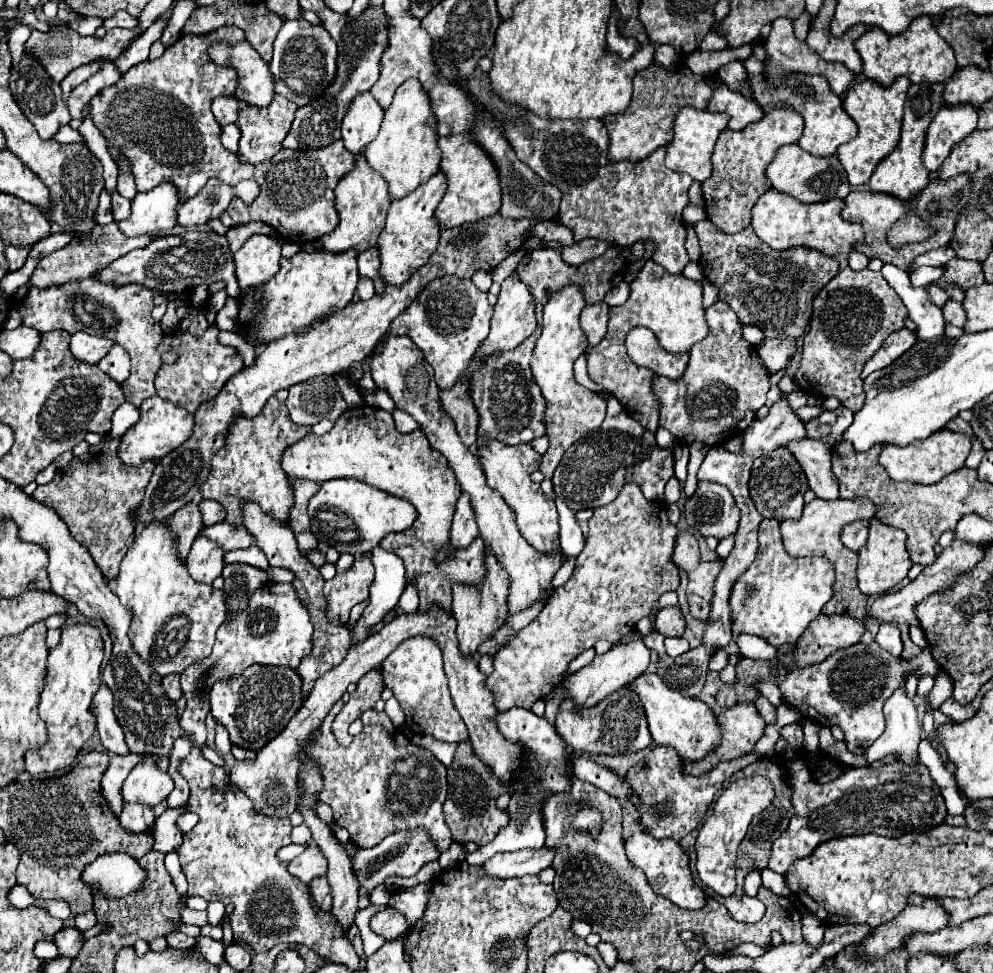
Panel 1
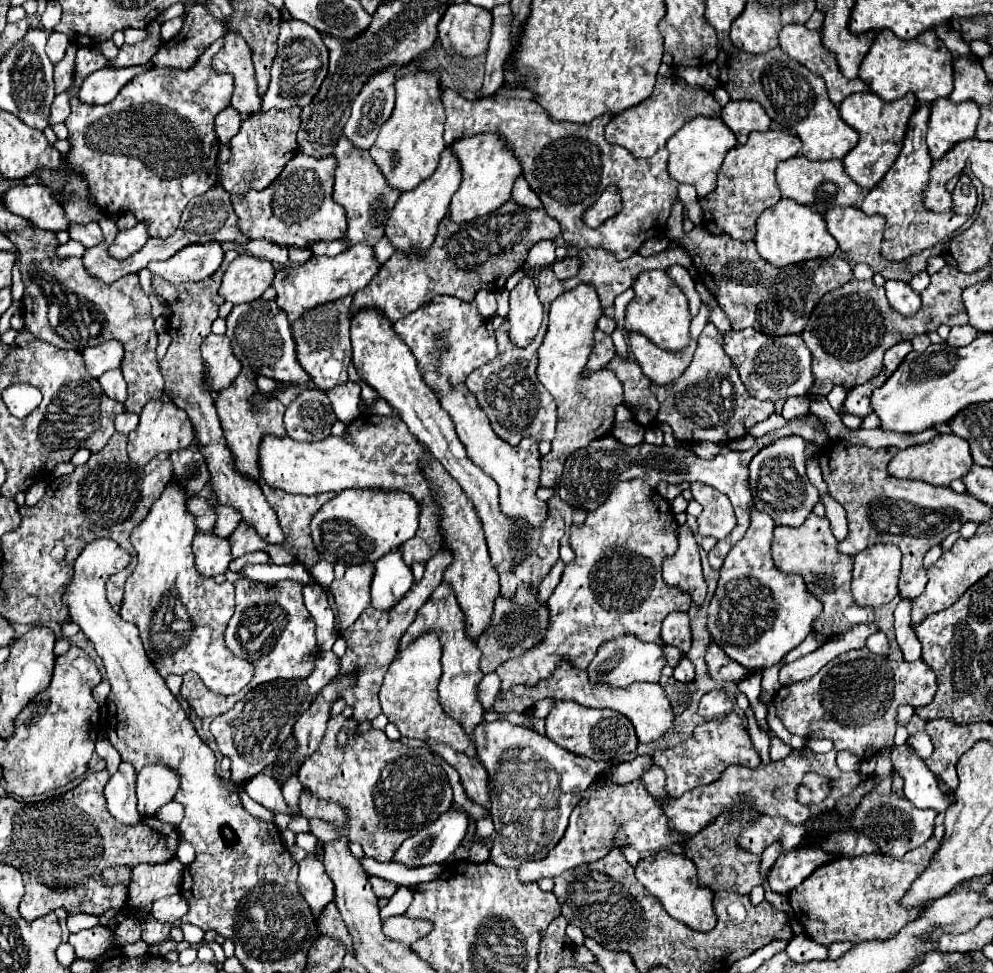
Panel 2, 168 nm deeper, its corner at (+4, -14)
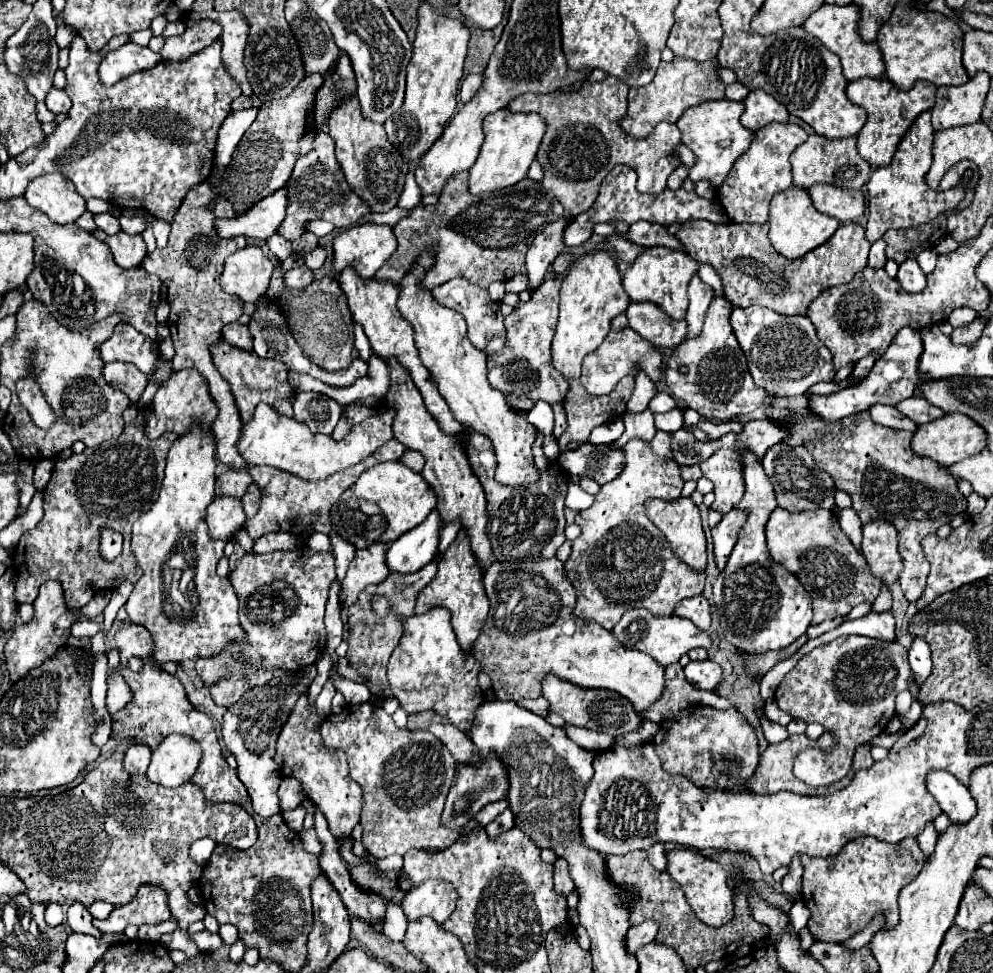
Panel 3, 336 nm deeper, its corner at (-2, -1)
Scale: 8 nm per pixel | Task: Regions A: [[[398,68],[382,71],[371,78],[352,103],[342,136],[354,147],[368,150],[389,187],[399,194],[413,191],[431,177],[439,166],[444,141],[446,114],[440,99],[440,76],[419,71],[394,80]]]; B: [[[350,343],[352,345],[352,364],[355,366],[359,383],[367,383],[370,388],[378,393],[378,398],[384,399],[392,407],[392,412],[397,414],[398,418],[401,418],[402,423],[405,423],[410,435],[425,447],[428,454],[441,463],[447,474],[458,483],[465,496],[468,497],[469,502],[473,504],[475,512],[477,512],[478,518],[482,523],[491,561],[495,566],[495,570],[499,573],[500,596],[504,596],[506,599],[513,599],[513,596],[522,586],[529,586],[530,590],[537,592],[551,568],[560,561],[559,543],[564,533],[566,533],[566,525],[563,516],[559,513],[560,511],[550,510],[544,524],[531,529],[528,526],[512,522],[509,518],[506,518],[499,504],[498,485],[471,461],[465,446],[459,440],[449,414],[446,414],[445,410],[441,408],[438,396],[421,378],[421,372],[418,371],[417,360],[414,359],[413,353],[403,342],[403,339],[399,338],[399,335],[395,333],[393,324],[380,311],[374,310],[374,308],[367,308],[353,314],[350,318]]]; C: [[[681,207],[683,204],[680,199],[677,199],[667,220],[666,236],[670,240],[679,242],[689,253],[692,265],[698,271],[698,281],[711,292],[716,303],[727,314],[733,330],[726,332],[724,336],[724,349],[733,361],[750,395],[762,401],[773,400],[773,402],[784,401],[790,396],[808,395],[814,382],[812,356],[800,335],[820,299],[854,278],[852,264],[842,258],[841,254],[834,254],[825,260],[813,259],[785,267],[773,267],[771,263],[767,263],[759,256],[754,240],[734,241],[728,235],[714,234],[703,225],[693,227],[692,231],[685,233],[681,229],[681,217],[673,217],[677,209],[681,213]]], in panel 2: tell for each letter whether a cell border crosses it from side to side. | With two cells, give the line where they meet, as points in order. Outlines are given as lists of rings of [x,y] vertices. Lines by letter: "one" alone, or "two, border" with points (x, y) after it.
A: two, border (395, 81), (393, 83), (395, 98), (392, 111), (378, 130), (376, 138), (368, 150)
B: one
C: two, border (733, 329), (741, 330), (752, 327), (773, 337), (785, 334), (799, 335)

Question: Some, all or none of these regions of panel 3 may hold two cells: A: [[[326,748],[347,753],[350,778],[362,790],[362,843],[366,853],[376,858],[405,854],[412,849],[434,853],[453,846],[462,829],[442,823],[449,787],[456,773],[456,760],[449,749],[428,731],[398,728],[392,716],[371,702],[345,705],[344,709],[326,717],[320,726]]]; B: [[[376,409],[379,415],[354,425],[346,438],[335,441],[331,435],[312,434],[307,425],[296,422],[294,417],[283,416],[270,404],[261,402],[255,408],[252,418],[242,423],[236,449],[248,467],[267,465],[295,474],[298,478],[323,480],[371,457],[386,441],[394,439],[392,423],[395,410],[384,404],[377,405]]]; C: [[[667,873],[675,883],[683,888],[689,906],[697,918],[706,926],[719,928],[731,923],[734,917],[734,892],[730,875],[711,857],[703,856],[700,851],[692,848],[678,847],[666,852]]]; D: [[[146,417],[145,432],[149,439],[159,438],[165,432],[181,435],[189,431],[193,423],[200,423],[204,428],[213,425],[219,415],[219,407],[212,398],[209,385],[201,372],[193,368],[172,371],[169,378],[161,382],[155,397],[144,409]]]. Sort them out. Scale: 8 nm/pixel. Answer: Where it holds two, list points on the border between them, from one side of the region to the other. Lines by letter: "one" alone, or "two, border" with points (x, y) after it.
A: one
B: one
C: one
D: one

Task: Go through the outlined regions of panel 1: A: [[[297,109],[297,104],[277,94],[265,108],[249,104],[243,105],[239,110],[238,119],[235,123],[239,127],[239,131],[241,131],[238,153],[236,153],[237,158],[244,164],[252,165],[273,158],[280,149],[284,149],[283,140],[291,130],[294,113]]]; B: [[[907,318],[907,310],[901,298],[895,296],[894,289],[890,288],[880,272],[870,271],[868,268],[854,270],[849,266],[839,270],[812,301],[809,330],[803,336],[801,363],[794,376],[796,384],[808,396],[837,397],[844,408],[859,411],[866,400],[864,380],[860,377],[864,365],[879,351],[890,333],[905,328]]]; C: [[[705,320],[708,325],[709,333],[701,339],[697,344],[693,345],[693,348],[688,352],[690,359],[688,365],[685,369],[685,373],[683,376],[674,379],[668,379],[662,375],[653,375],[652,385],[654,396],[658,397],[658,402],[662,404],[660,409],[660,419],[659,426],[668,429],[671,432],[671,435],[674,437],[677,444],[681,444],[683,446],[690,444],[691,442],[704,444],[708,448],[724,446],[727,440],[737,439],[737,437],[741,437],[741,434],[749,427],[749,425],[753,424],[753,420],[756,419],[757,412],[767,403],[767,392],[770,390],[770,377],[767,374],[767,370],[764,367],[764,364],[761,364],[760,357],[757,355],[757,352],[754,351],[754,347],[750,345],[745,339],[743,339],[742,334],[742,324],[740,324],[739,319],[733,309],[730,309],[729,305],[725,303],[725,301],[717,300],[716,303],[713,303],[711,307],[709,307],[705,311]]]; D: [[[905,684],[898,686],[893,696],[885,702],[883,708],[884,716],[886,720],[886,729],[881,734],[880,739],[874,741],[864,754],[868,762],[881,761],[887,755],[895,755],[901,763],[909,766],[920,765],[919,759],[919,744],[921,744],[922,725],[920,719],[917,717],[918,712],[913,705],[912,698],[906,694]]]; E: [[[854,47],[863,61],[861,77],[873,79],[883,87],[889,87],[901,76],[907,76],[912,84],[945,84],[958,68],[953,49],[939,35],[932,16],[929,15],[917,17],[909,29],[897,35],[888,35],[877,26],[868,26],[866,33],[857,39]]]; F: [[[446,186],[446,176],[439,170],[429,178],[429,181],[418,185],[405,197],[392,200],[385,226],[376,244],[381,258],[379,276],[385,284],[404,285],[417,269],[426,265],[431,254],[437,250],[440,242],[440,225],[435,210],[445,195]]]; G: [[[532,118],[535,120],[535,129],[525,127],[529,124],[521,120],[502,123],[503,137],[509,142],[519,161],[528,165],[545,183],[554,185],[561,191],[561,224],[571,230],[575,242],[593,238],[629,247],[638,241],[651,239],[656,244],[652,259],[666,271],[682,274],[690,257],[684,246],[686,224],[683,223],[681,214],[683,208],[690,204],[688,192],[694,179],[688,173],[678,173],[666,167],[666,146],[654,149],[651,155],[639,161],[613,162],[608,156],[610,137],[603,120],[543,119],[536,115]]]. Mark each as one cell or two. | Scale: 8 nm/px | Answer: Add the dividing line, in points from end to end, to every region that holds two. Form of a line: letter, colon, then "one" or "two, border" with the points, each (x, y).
A: one
B: one
C: one
D: one
E: one
F: one
G: one

